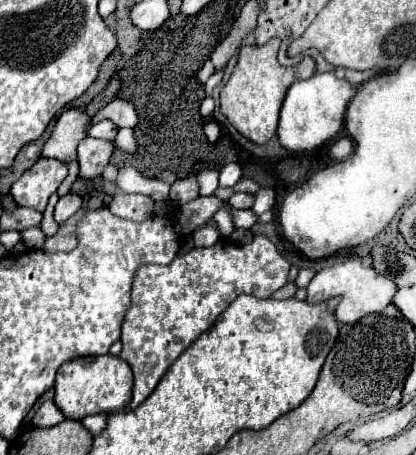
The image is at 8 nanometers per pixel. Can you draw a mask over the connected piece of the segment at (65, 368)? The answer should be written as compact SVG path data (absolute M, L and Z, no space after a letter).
M114 355L82 357L64 363L56 373L56 397L54 403L64 413L66 419L84 419L96 413L112 413L124 409L132 401L132 371L126 361Z

